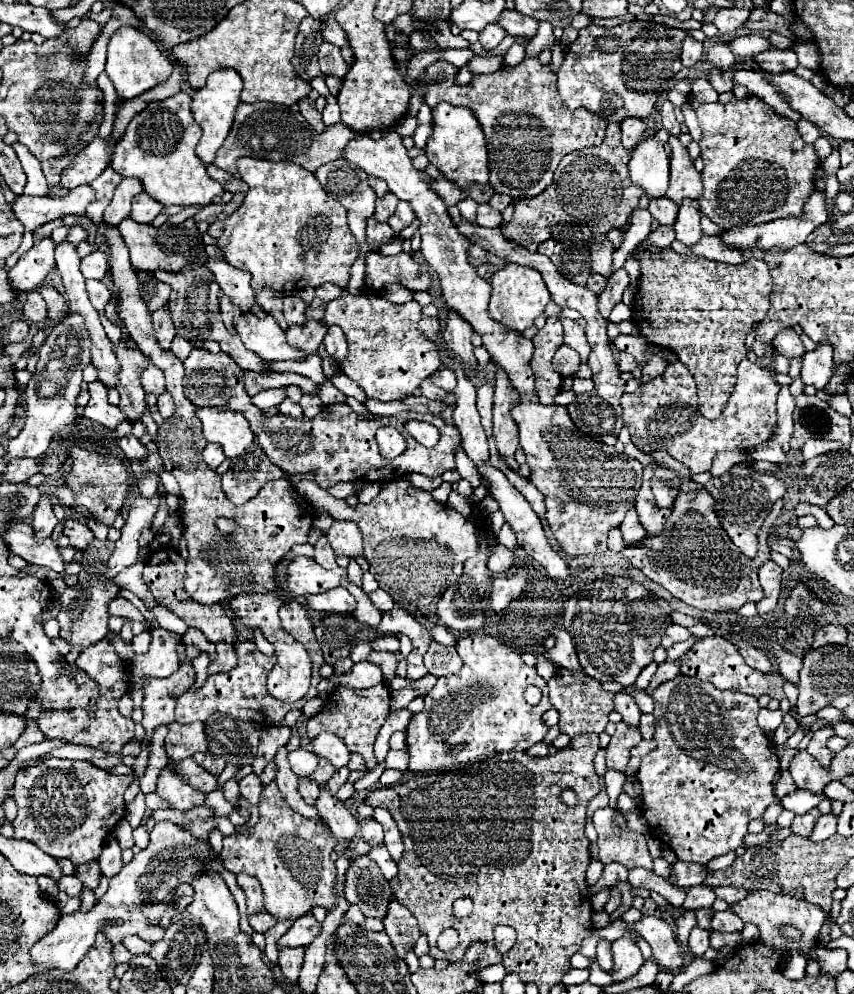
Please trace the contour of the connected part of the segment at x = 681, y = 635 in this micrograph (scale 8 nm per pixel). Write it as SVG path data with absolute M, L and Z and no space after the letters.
M671 623L671 625L667 627L667 631L665 631L665 635L663 635L661 645L663 645L665 649L669 649L671 645L675 645L675 643L679 643L679 641L687 641L689 637L691 637L691 633L689 633L685 627Z

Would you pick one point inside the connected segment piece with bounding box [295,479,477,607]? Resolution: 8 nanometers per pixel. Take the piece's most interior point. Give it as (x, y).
(416, 547)

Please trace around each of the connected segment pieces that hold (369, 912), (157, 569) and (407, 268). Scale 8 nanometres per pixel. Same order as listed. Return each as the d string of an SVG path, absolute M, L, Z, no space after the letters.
M359 855L351 861L345 875L343 895L349 905L357 905L365 917L381 921L393 901L389 881L381 875L377 863L369 855Z
M161 549L161 551L155 551L149 555L145 567L143 567L143 579L145 583L149 585L151 593L155 595L157 603L169 607L177 617L181 617L189 627L193 629L199 629L211 643L219 643L219 641L225 641L225 643L233 643L235 641L235 629L231 625L231 611L227 611L227 607L223 607L221 603L215 603L215 605L201 605L193 599L187 597L187 593L183 591L183 559L177 557L173 551L167 551L167 549Z
M373 251L365 257L365 263L365 281L377 291L383 287L383 283L399 283L411 291L423 291L431 283L429 273L407 253L383 257Z

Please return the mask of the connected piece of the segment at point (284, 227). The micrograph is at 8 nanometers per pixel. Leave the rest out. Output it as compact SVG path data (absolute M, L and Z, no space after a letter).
M241 157L237 161L237 171L241 179L249 185L243 205L225 221L215 221L209 227L209 235L215 237L217 247L229 265L249 271L253 275L253 289L275 289L279 293L295 293L295 289L319 287L327 281L345 287L349 281L349 269L359 255L355 235L351 235L347 225L347 211L335 199L331 199L317 177L289 161L263 161L253 157Z

